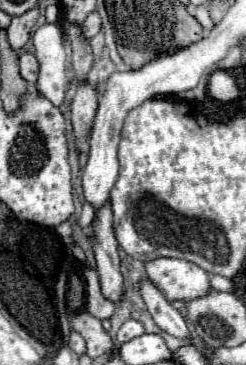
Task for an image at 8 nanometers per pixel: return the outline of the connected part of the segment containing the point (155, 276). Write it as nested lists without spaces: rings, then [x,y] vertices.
[[[154,259],[146,263],[148,279],[168,301],[192,301],[210,291],[208,273],[194,263],[180,259]]]

